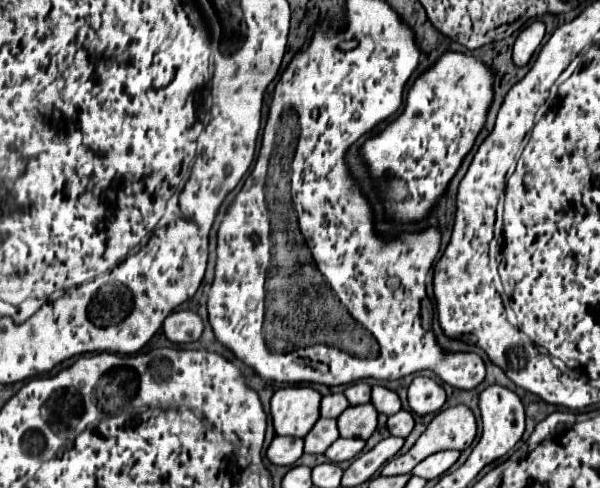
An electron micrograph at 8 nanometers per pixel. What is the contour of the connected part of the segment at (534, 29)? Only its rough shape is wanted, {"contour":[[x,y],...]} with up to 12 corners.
{"contour":[[533,21],[513,47],[513,61],[525,65],[545,37],[545,23]]}

